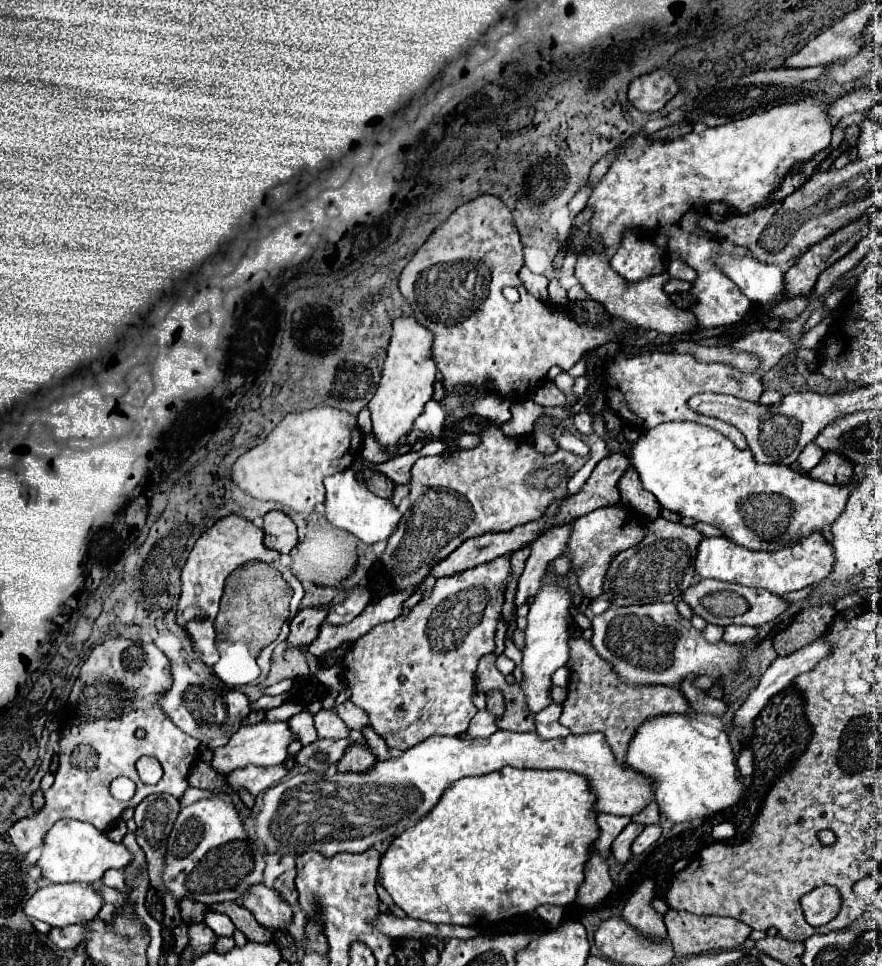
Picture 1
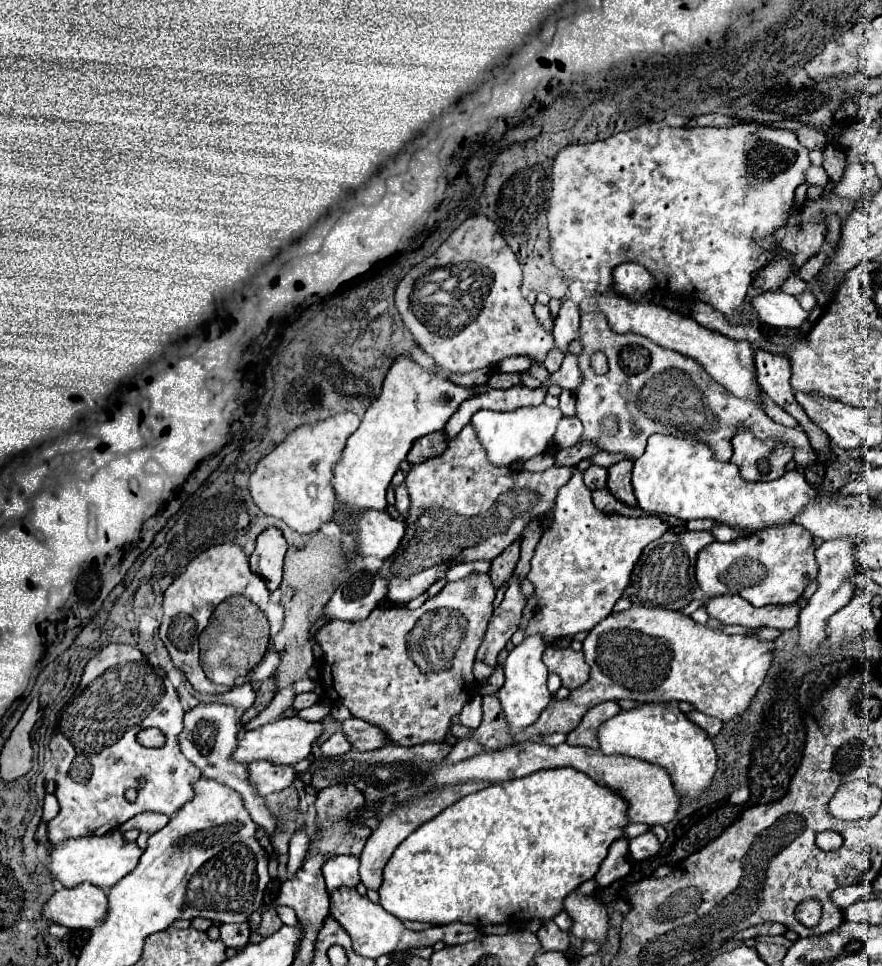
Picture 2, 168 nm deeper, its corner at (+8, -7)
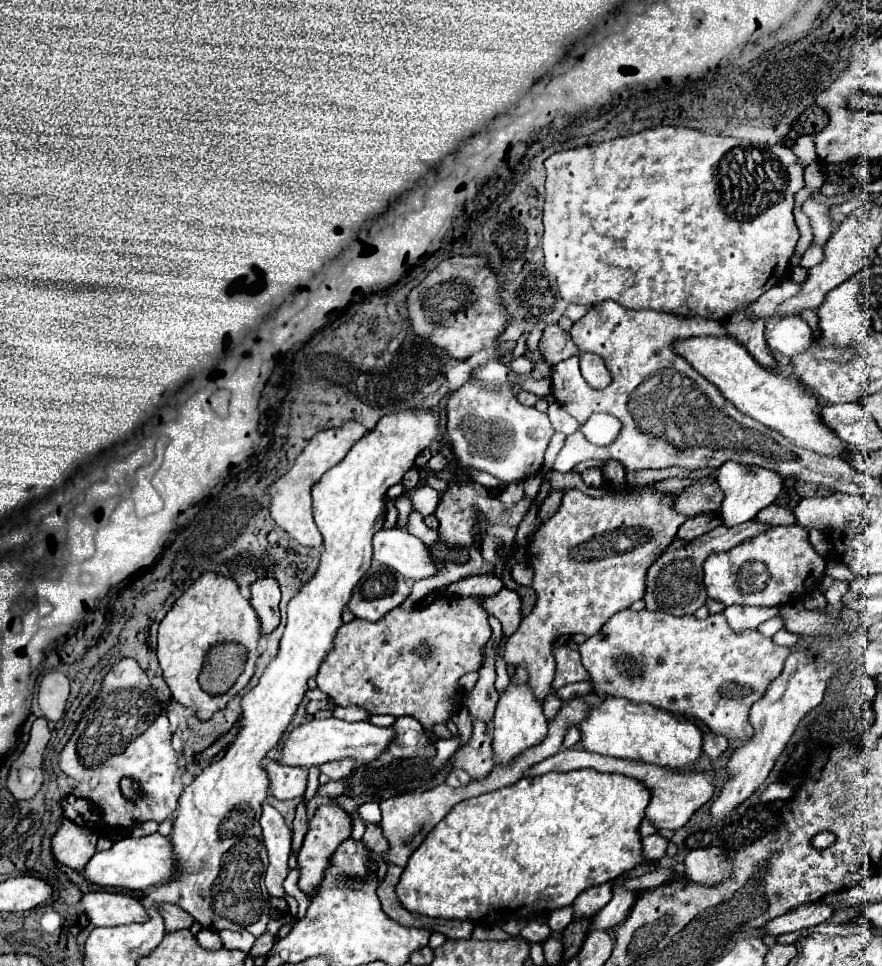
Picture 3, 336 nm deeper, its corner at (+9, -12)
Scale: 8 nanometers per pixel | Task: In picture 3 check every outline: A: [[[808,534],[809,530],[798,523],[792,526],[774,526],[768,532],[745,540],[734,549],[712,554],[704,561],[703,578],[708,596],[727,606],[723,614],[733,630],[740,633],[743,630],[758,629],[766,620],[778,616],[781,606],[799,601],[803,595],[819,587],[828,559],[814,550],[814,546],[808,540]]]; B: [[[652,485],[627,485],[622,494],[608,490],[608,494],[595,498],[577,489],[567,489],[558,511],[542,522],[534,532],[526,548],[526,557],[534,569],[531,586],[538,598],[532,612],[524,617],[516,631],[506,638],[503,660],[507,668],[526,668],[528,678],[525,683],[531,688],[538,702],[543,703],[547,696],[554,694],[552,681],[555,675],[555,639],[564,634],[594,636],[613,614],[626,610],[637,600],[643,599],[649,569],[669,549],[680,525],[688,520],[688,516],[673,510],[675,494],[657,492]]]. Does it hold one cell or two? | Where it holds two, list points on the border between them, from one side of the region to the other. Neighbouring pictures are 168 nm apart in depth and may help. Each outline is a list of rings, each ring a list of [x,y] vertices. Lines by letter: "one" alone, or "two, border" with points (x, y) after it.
A: two, border (727, 606), (737, 604), (780, 607)
B: one

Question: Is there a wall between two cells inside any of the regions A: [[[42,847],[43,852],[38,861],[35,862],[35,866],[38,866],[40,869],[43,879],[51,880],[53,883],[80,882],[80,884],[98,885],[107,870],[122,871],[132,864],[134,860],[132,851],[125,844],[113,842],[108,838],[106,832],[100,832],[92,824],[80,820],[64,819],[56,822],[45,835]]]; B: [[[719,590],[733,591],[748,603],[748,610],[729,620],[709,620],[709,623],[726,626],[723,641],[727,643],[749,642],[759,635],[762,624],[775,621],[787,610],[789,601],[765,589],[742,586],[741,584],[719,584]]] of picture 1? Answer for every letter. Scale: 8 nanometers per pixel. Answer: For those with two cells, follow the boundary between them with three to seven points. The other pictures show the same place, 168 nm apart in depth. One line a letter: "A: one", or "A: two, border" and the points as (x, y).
A: one
B: two, border (726, 626), (730, 623), (735, 623), (758, 627)

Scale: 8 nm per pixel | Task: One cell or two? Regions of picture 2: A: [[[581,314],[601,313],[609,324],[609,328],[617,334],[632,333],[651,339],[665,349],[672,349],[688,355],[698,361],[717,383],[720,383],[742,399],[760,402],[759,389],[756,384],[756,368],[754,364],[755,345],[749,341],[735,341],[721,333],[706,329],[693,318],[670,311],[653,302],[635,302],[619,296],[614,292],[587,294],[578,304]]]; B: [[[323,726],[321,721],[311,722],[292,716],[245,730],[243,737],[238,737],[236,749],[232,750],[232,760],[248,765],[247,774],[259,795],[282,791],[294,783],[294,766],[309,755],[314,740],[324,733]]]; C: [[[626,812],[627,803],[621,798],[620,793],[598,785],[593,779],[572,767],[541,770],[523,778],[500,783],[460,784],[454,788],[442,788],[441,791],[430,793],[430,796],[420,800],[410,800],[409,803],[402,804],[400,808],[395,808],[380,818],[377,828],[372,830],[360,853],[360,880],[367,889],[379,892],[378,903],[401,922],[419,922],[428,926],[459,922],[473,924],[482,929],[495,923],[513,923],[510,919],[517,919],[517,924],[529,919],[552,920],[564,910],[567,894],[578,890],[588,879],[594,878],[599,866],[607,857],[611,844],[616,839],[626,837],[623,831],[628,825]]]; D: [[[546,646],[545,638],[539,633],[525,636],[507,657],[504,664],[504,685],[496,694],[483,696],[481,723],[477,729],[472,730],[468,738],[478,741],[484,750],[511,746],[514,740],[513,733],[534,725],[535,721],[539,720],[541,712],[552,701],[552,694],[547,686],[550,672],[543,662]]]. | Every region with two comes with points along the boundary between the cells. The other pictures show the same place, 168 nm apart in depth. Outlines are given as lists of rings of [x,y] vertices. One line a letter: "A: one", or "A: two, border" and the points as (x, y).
A: one
B: two, border (248, 765), (253, 760), (262, 759), (273, 764), (293, 766)
C: two, border (492, 784), (459, 798), (413, 830), (385, 861), (381, 872), (381, 884), (378, 890)
D: two, border (496, 694), (508, 728), (512, 733)

